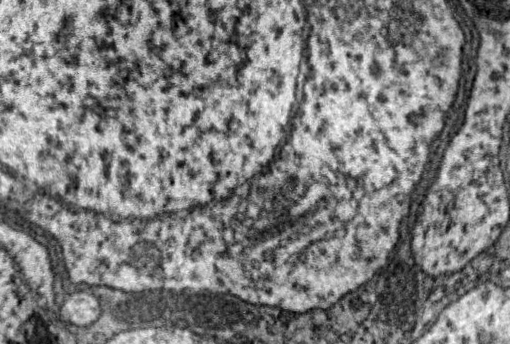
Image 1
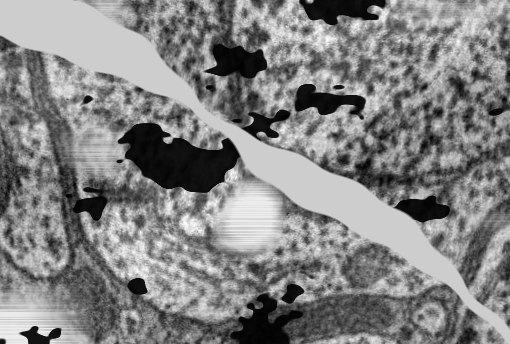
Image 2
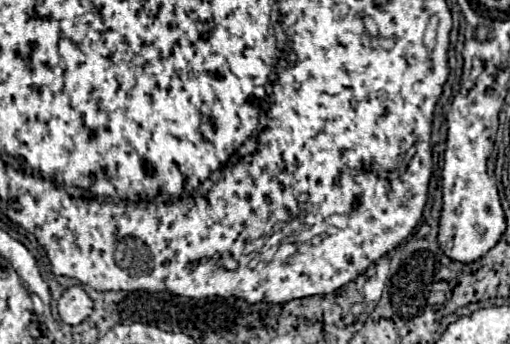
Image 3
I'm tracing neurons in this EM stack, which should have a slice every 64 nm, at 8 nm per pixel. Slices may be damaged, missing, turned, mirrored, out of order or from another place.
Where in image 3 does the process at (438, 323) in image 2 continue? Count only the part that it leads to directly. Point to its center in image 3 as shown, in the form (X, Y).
(76, 305)

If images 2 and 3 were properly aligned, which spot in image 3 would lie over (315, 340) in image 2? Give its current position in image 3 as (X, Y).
(182, 336)

